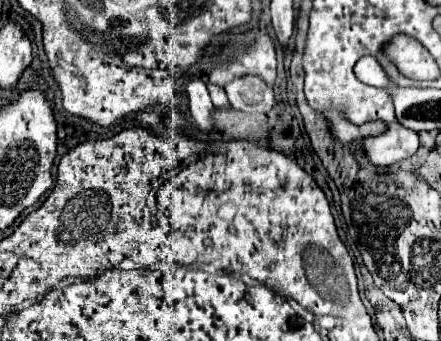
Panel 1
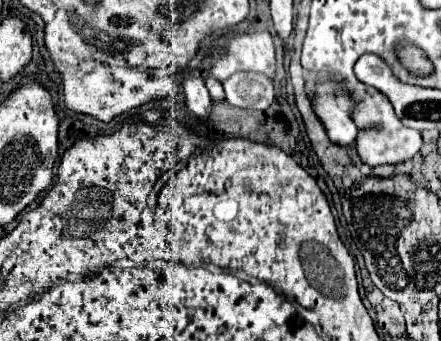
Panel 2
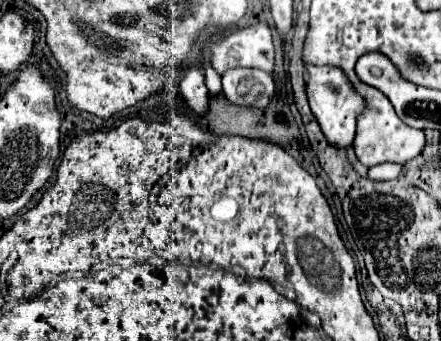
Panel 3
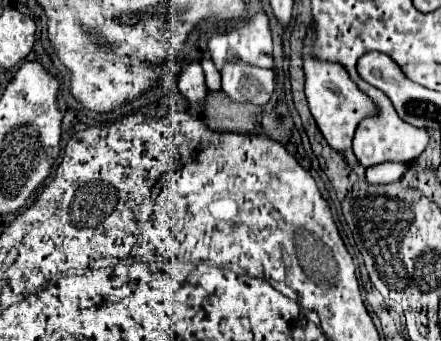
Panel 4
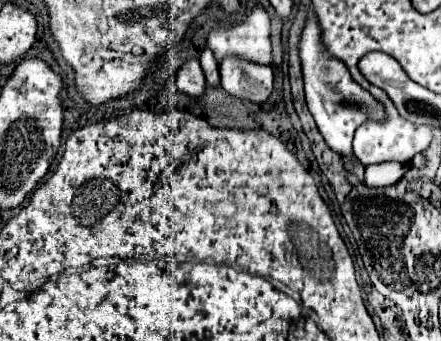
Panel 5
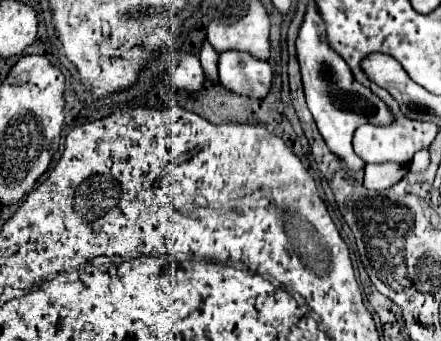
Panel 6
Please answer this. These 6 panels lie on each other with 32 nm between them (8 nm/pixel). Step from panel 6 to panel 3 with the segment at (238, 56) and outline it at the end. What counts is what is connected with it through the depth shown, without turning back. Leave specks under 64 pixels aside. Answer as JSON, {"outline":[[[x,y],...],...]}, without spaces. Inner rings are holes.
{"outline":[[[236,68],[222,78],[224,96],[236,106],[266,108],[274,96],[272,74],[248,68]]]}

